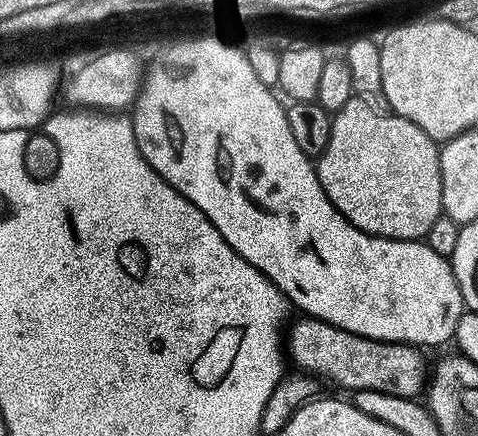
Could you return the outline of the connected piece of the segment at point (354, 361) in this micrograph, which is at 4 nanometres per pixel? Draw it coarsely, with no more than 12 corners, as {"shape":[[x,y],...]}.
{"shape":[[297,317],[287,355],[346,393],[417,399],[418,348]]}

